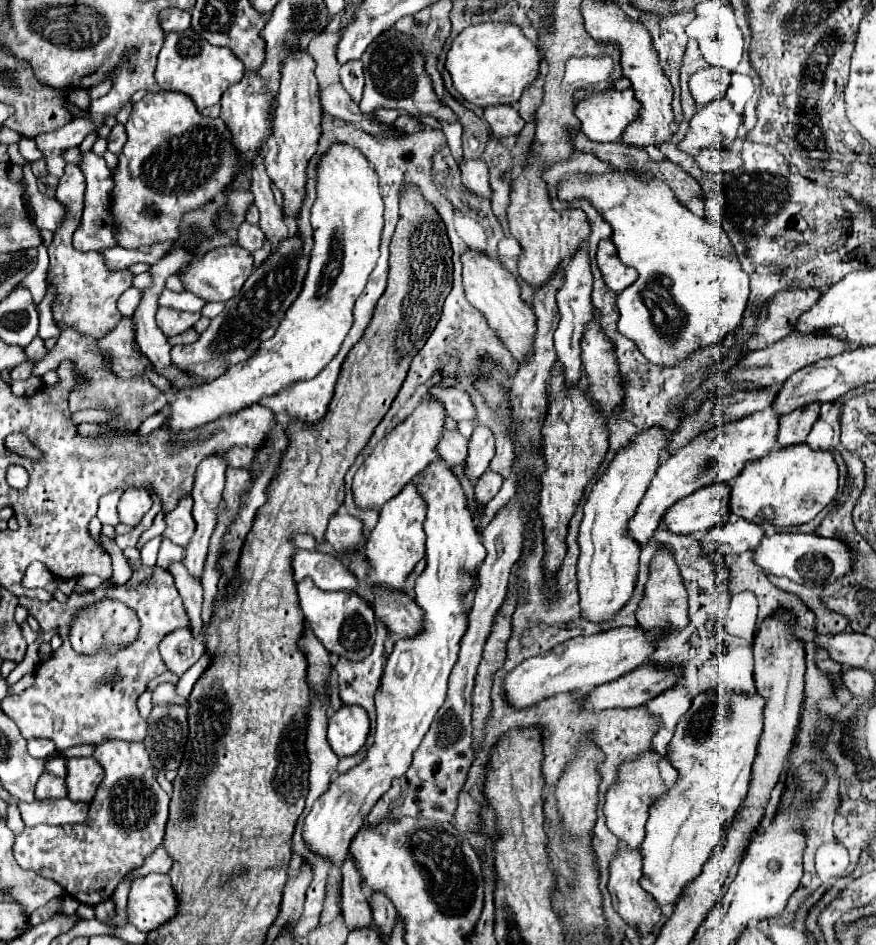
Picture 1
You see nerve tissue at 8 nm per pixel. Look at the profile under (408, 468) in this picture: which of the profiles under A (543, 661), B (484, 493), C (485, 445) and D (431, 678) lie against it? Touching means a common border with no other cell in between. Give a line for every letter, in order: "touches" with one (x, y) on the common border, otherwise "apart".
A: apart
B: apart
C: apart
D: touches (427, 466)

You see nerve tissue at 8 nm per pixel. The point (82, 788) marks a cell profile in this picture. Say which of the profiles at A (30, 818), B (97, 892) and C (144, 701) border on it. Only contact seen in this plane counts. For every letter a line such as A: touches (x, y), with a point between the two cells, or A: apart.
A: touches (76, 801)
B: touches (101, 779)
C: apart

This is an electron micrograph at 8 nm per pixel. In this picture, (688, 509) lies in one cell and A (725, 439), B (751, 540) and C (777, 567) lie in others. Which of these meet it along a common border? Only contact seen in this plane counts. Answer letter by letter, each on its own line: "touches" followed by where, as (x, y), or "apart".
A: touches (690, 494)
B: touches (723, 523)
C: apart

